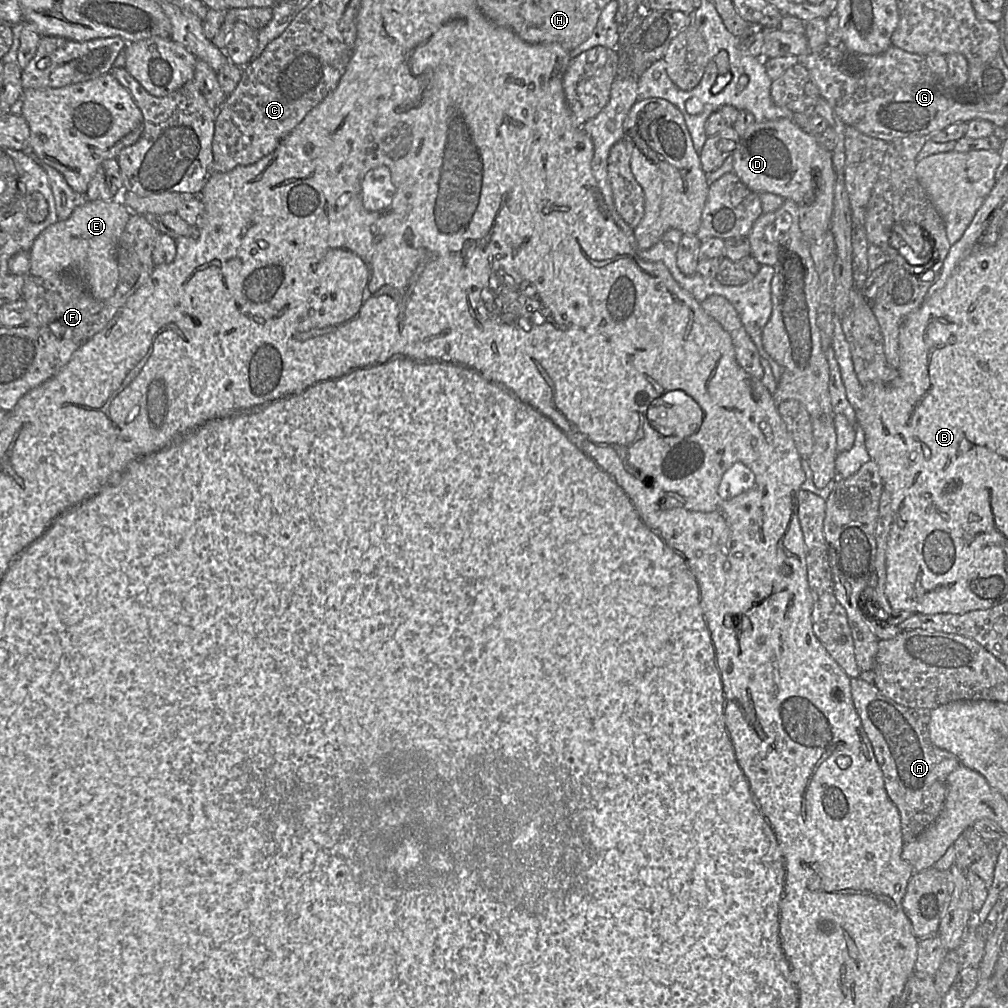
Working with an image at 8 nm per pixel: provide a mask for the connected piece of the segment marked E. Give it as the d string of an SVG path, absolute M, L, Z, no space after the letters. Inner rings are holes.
M87 200L66 220L58 220L36 238L30 249L30 275L50 277L72 269L80 273L95 299L110 298L115 292L119 279L118 240L131 213L121 201Z

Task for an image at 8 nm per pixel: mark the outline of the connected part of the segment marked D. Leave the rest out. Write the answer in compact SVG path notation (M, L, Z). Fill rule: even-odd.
M788 118L752 123L733 154L733 172L752 191L769 192L791 199L799 205L814 196L815 173L822 161L821 146L815 136Z

